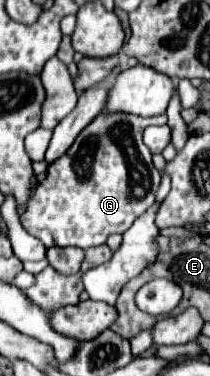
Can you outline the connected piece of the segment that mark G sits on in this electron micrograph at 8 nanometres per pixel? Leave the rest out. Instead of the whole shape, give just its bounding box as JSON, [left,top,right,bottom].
[21,112,167,248]

